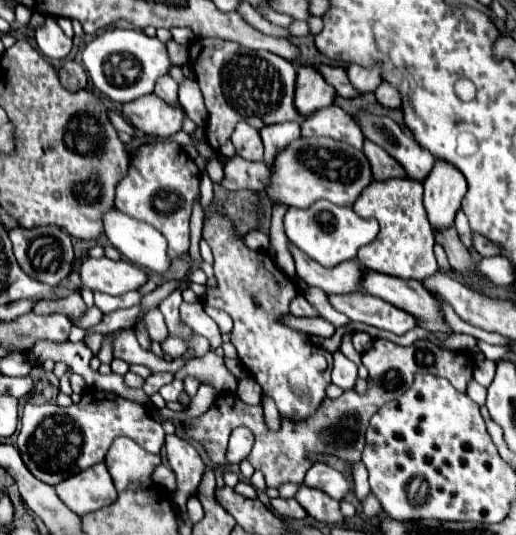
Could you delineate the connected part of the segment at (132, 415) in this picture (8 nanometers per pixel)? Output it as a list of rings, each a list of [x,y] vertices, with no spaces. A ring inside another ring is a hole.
[[[88,388],[78,404],[60,408],[56,404],[24,404],[22,430],[18,434],[18,452],[28,470],[42,482],[56,486],[58,482],[86,470],[104,460],[110,444],[118,436],[128,436],[146,452],[160,454],[164,446],[164,428],[154,422],[148,410],[132,400],[112,392]]]

